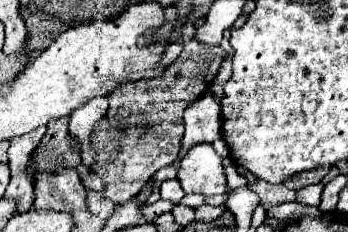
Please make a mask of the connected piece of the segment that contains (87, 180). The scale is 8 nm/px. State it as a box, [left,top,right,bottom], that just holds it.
[76,163,104,191]

